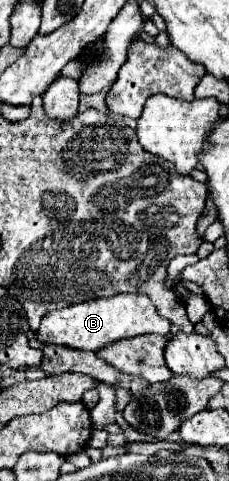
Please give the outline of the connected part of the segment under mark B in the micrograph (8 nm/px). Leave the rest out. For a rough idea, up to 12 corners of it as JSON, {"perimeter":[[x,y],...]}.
{"perimeter":[[117,294],[43,316],[37,340],[99,350],[167,336],[149,296]]}

